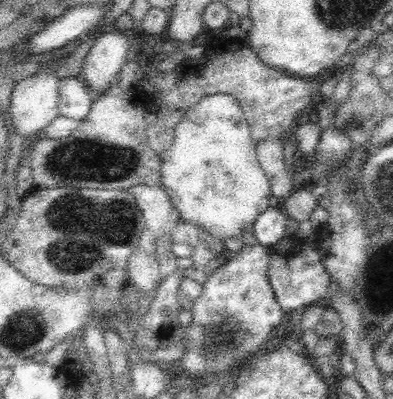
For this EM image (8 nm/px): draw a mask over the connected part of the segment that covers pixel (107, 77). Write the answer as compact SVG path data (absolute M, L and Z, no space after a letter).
M123 31L97 35L94 45L84 58L80 79L100 93L108 90L117 81L120 69L125 64L130 43Z

